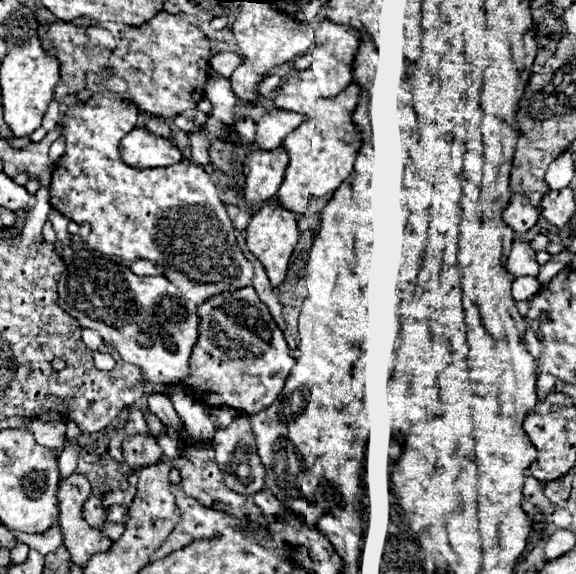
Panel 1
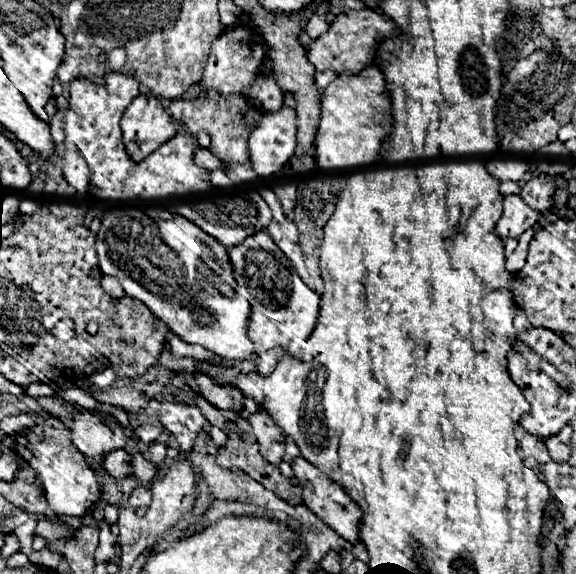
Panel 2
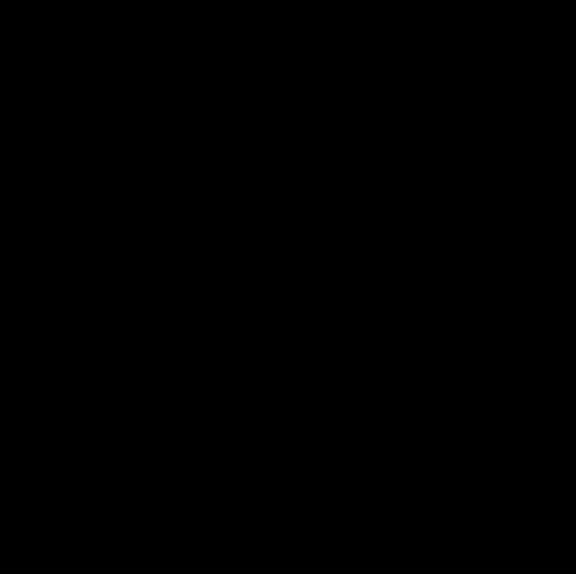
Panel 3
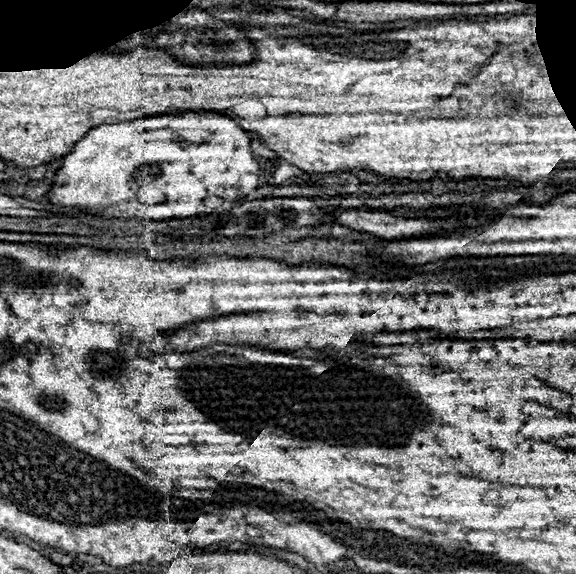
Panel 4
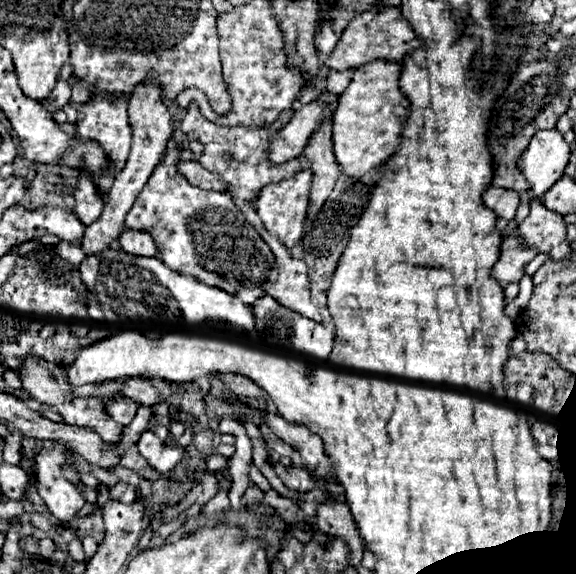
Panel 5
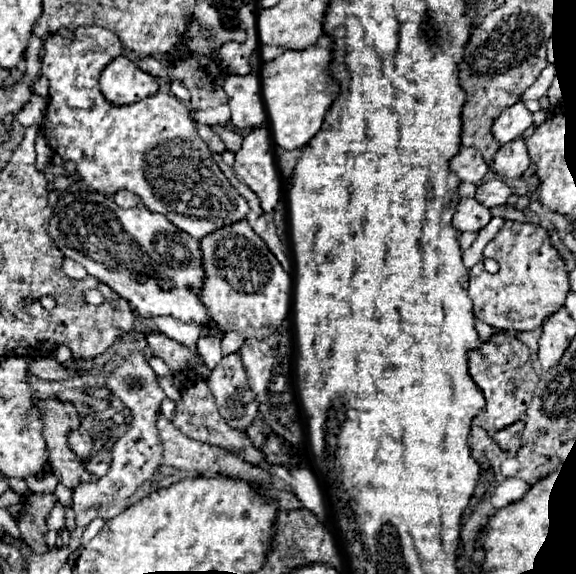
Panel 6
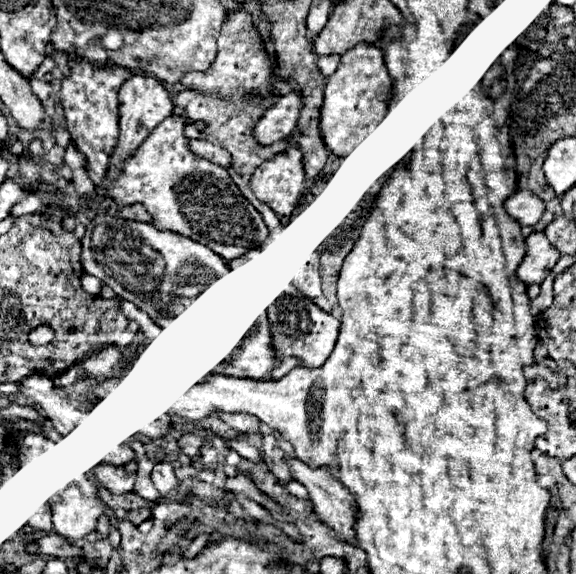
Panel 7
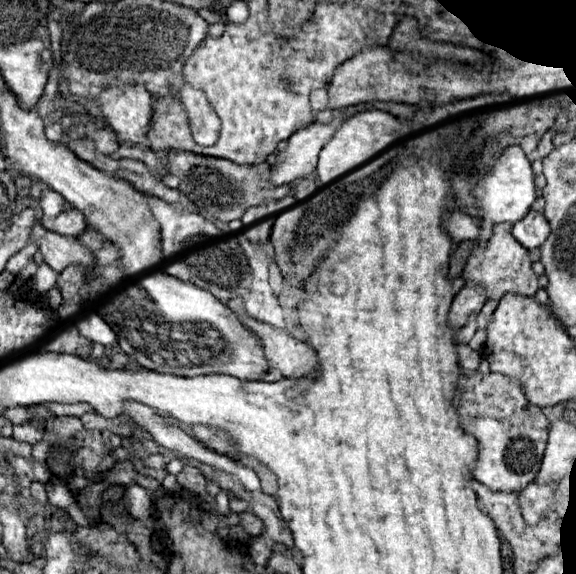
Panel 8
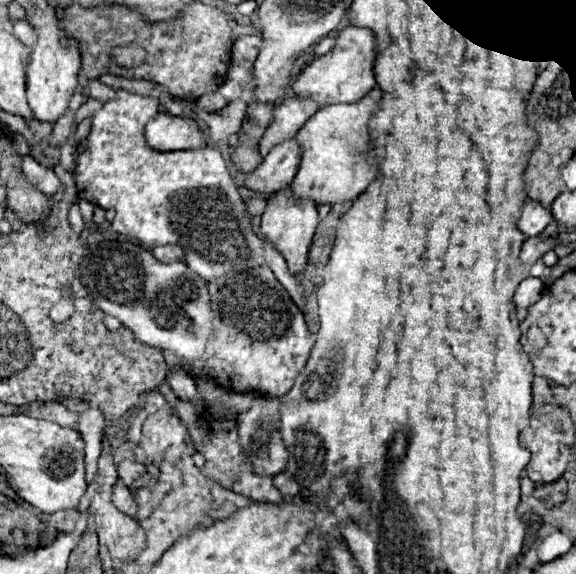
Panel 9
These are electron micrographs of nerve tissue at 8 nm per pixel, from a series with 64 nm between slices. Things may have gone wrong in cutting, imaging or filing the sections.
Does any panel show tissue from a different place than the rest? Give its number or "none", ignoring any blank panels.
4

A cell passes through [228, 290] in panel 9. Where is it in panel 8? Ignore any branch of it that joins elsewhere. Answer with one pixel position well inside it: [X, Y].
[295, 359]

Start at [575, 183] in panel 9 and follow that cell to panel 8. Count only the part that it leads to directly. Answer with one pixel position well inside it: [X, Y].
[505, 195]

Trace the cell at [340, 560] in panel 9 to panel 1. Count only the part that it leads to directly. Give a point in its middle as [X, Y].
[323, 555]

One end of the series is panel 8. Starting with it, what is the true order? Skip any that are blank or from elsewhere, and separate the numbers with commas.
8, 5, 7, 2, 6, 1, 9

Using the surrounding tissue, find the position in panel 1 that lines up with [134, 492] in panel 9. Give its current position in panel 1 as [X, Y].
[108, 509]

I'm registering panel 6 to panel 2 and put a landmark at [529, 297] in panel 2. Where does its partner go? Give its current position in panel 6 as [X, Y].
[485, 295]

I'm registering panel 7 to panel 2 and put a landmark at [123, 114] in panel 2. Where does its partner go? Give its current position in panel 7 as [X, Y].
[120, 94]

